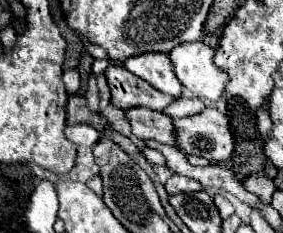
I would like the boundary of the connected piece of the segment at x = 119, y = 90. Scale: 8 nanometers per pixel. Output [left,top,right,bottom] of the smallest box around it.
[106,66,176,110]

